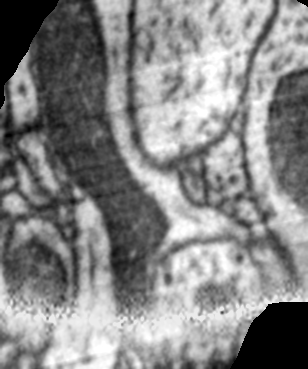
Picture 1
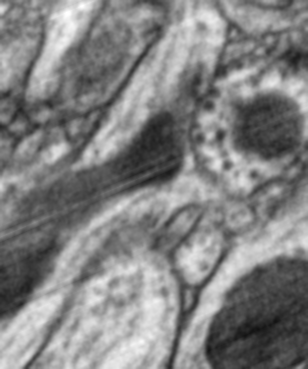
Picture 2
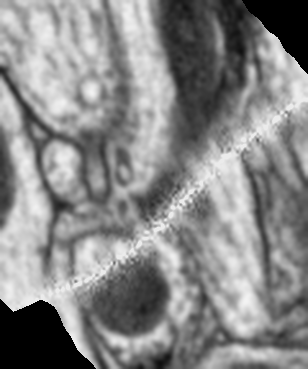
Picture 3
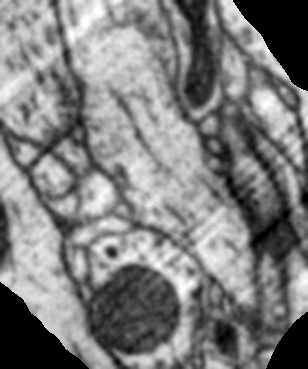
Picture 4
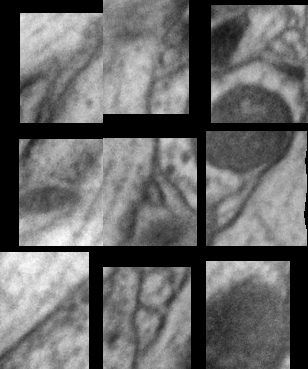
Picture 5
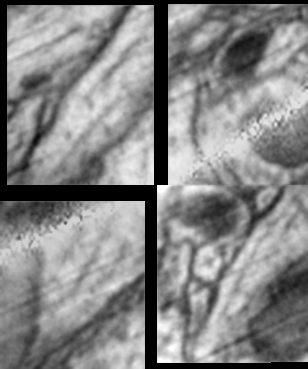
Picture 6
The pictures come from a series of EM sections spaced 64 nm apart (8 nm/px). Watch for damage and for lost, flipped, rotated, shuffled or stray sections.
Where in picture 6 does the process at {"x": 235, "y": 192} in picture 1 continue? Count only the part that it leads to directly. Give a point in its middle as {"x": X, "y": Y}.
{"x": 207, "y": 263}

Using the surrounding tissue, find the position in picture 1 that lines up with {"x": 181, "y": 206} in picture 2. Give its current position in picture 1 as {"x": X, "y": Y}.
{"x": 184, "y": 195}

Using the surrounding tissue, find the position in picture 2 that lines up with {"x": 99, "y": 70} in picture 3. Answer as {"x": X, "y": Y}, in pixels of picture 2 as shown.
{"x": 101, "y": 299}

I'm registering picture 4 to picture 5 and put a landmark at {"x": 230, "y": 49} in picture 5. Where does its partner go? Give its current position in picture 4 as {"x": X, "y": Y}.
{"x": 212, "y": 334}

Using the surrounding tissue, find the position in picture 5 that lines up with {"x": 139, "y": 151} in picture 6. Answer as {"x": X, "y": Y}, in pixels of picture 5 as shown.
{"x": 108, "y": 149}

